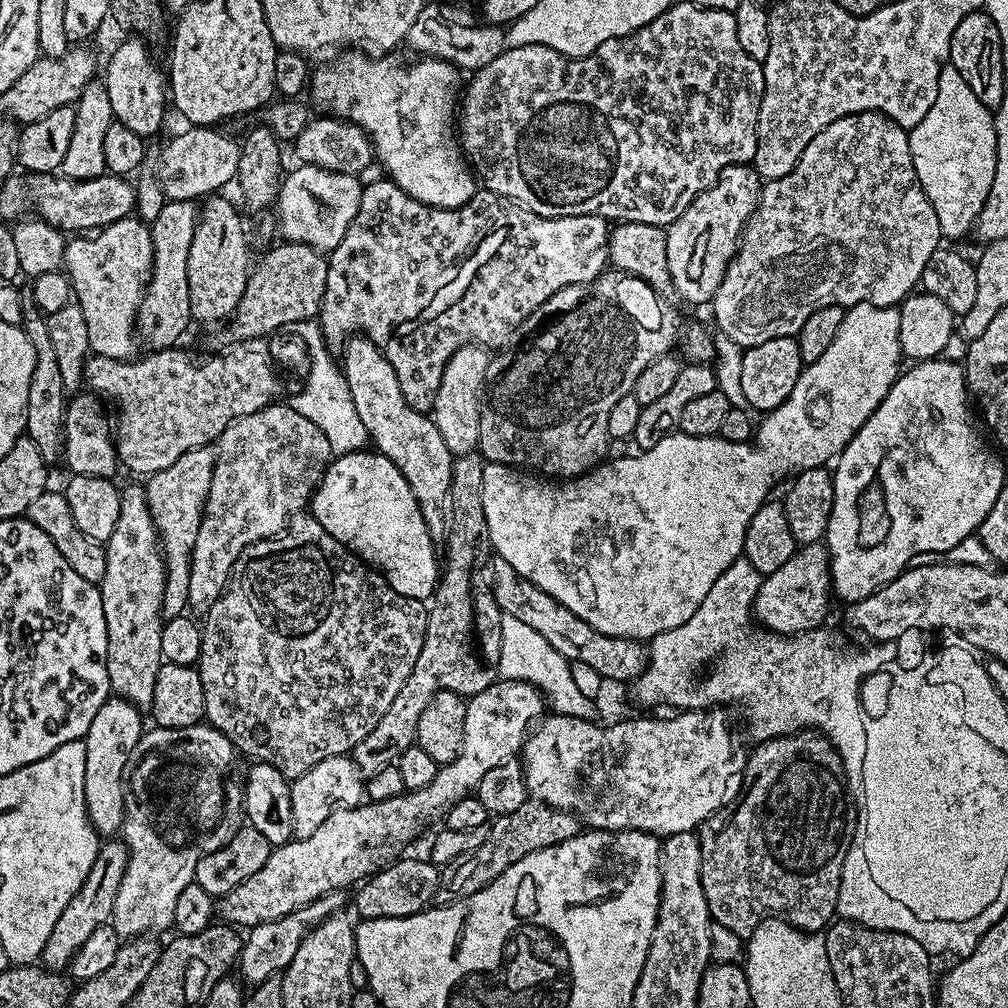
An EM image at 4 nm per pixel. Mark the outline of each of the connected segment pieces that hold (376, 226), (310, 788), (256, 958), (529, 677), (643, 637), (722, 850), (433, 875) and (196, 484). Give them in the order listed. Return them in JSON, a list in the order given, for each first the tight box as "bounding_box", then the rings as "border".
[{"bounding_box":[318,178,610,414],"border":[[[383,178],[374,182],[373,185],[363,187],[361,194],[361,205],[358,206],[358,212],[350,222],[349,229],[343,235],[338,246],[327,253],[328,269],[326,270],[326,290],[322,294],[320,303],[320,314],[318,323],[328,351],[336,354],[343,349],[344,345],[352,339],[353,336],[361,334],[367,336],[374,346],[378,346],[385,358],[394,366],[394,374],[402,386],[402,394],[406,402],[414,410],[425,414],[431,413],[434,406],[434,400],[438,394],[438,386],[442,382],[442,374],[446,362],[450,362],[459,348],[465,348],[467,344],[478,344],[489,350],[503,349],[512,337],[512,332],[527,318],[542,306],[548,298],[558,294],[566,286],[574,286],[582,282],[599,280],[609,267],[608,263],[608,237],[610,235],[609,221],[602,216],[539,216],[523,208],[521,204],[515,204],[513,200],[507,200],[506,197],[498,195],[496,192],[487,190],[476,191],[470,202],[466,202],[460,208],[431,208],[429,204],[418,202],[410,198],[400,189],[391,178]]]},{"bounding_box":[290,755,366,840],"border":[[[347,755],[331,756],[318,766],[306,770],[290,784],[290,810],[294,812],[293,837],[297,840],[310,838],[326,818],[337,808],[357,808],[366,796],[366,784],[361,772]]]},{"bounding_box":[238,890,345,986],"border":[[[337,890],[327,892],[322,898],[310,902],[305,908],[299,908],[296,912],[286,914],[282,918],[274,918],[274,922],[262,922],[247,929],[240,946],[240,958],[238,961],[239,979],[245,985],[255,986],[266,982],[266,978],[283,973],[290,966],[294,954],[298,954],[298,946],[302,946],[307,932],[323,922],[327,916],[335,916],[341,911],[344,904],[345,893]]]},{"bounding_box":[495,615,597,721],"border":[[[506,615],[502,616],[501,622],[501,656],[495,662],[499,679],[526,682],[539,688],[555,715],[595,721],[597,701],[586,698],[577,689],[574,677],[570,674],[570,661],[558,654],[558,650],[554,650],[554,646],[550,646],[550,642],[546,642],[538,630],[526,626],[526,622],[518,622],[518,618]]]},{"bounding_box":[482,304,902,642],"border":[[[855,304],[853,308],[847,309],[842,318],[842,326],[838,326],[838,334],[834,334],[834,342],[824,353],[818,362],[807,365],[801,371],[798,382],[794,390],[790,390],[790,398],[782,402],[774,411],[767,413],[764,420],[759,422],[754,432],[754,443],[739,444],[721,440],[719,435],[715,436],[687,436],[685,432],[679,430],[673,431],[658,446],[645,448],[637,451],[635,455],[629,454],[611,462],[601,462],[592,469],[591,472],[585,472],[583,476],[565,479],[563,482],[553,482],[548,478],[541,478],[536,474],[529,474],[511,464],[493,464],[485,463],[484,473],[482,474],[482,506],[486,510],[486,526],[489,530],[489,536],[495,548],[495,555],[501,556],[522,578],[534,582],[550,598],[562,602],[566,610],[574,610],[578,618],[590,622],[594,630],[602,634],[611,636],[625,636],[631,640],[641,642],[651,641],[653,636],[662,634],[666,630],[674,630],[674,626],[682,626],[698,606],[702,606],[702,598],[710,594],[710,586],[718,582],[718,578],[734,563],[741,559],[744,550],[744,539],[746,530],[750,526],[750,518],[769,499],[772,487],[779,482],[783,476],[787,478],[795,477],[797,472],[805,472],[811,468],[825,467],[829,462],[835,461],[840,453],[844,451],[845,446],[851,442],[853,434],[867,422],[878,410],[880,403],[888,396],[888,392],[894,386],[896,377],[902,371],[902,353],[900,351],[900,339],[898,338],[898,322],[900,321],[899,307],[879,308],[873,304]]]},{"bounding_box":[698,730,856,938],"border":[[[805,730],[791,732],[789,736],[779,736],[773,740],[765,740],[755,745],[753,752],[749,751],[744,765],[744,784],[736,796],[728,801],[723,808],[717,810],[710,819],[704,821],[698,829],[700,837],[700,850],[702,864],[700,877],[702,878],[702,894],[706,894],[706,906],[713,921],[726,930],[734,930],[741,938],[751,936],[753,930],[765,918],[779,918],[787,920],[802,932],[820,934],[833,923],[836,916],[836,903],[838,902],[838,886],[842,878],[842,866],[846,862],[846,854],[852,845],[852,836],[856,832],[856,809],[853,801],[848,801],[850,789],[844,779],[844,764],[836,753],[836,747],[827,740],[821,732]]]},{"bounding_box":[355,858,440,920],"border":[[[397,858],[392,863],[372,873],[355,889],[356,912],[360,920],[377,920],[378,918],[402,918],[423,912],[435,901],[436,891],[440,885],[440,868],[427,858],[421,860],[404,860]]]},{"bounding_box":[146,446,216,620],"border":[[[205,446],[182,454],[182,458],[166,466],[166,470],[158,470],[147,477],[146,491],[150,514],[156,523],[156,529],[160,535],[160,547],[164,553],[166,590],[160,607],[164,620],[185,615],[190,608],[188,599],[190,598],[192,551],[210,494],[210,478],[214,478],[215,465],[216,448]]]}]

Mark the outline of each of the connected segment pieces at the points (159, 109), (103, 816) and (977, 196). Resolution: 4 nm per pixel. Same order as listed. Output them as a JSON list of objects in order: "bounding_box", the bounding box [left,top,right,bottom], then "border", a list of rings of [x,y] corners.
[{"bounding_box":[102,38,170,138],"border":[[[128,38],[112,52],[108,65],[103,65],[102,83],[106,94],[110,94],[110,110],[122,126],[134,130],[134,134],[151,138],[164,124],[164,107],[170,104],[170,92],[166,87],[166,76],[148,53],[149,45],[140,38]]]},{"bounding_box":[84,695,144,838],"border":[[[113,695],[94,714],[94,722],[90,722],[88,735],[84,737],[86,746],[86,782],[84,783],[84,801],[86,810],[93,828],[104,838],[112,838],[117,835],[116,832],[125,827],[124,820],[124,796],[126,800],[126,773],[129,771],[130,763],[128,759],[132,756],[132,751],[140,744],[140,731],[143,730],[144,724],[140,721],[142,716],[141,709],[133,706],[129,700],[123,700],[121,696]]]},{"bounding_box":[908,62,996,240],"border":[[[950,62],[945,64],[944,69],[938,74],[938,98],[934,98],[934,106],[930,106],[930,110],[926,110],[926,118],[922,118],[922,122],[918,122],[918,126],[910,129],[908,141],[910,142],[910,154],[914,162],[916,177],[926,194],[926,198],[930,198],[930,206],[934,206],[934,214],[938,214],[938,226],[941,228],[943,235],[947,239],[949,236],[952,240],[966,235],[967,232],[969,235],[973,231],[978,214],[990,194],[990,186],[996,180],[996,122],[993,109],[982,106],[982,102],[978,102],[974,90],[970,90],[970,86],[966,86],[966,78],[962,78],[962,74],[958,74],[958,70],[954,70],[954,66]]]}]

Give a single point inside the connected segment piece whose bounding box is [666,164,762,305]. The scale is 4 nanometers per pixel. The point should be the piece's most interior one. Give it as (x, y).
(700, 244)

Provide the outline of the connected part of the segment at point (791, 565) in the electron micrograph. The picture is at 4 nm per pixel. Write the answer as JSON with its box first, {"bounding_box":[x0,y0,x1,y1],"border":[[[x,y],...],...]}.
{"bounding_box":[752,543,833,636],"border":[[[823,543],[805,544],[797,547],[796,553],[782,566],[778,566],[778,570],[774,570],[774,574],[770,574],[761,579],[760,589],[752,603],[752,614],[755,623],[769,633],[779,633],[782,636],[812,634],[823,625],[820,623],[827,618],[828,599],[833,599],[833,596],[832,565],[827,547]]]}

